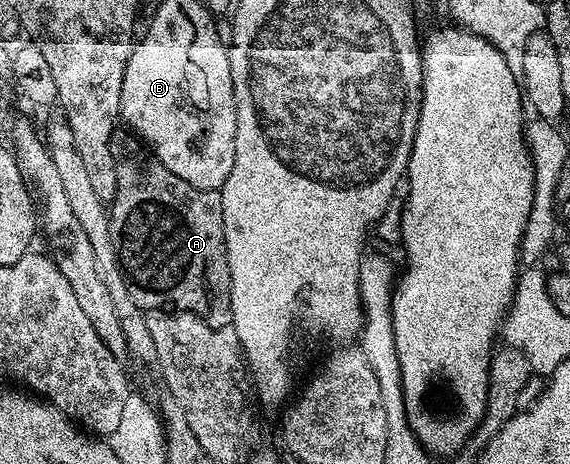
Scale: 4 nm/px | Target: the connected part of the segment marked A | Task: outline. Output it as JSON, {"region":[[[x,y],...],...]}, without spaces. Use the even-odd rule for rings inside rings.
{"region":[[[114,129],[109,140],[111,156],[115,160],[117,187],[107,213],[113,254],[127,292],[131,292],[131,300],[135,300],[142,312],[184,312],[196,314],[215,328],[230,325],[233,317],[220,190],[195,188],[195,184],[179,180],[179,176],[165,168],[128,129],[121,129]]]}

